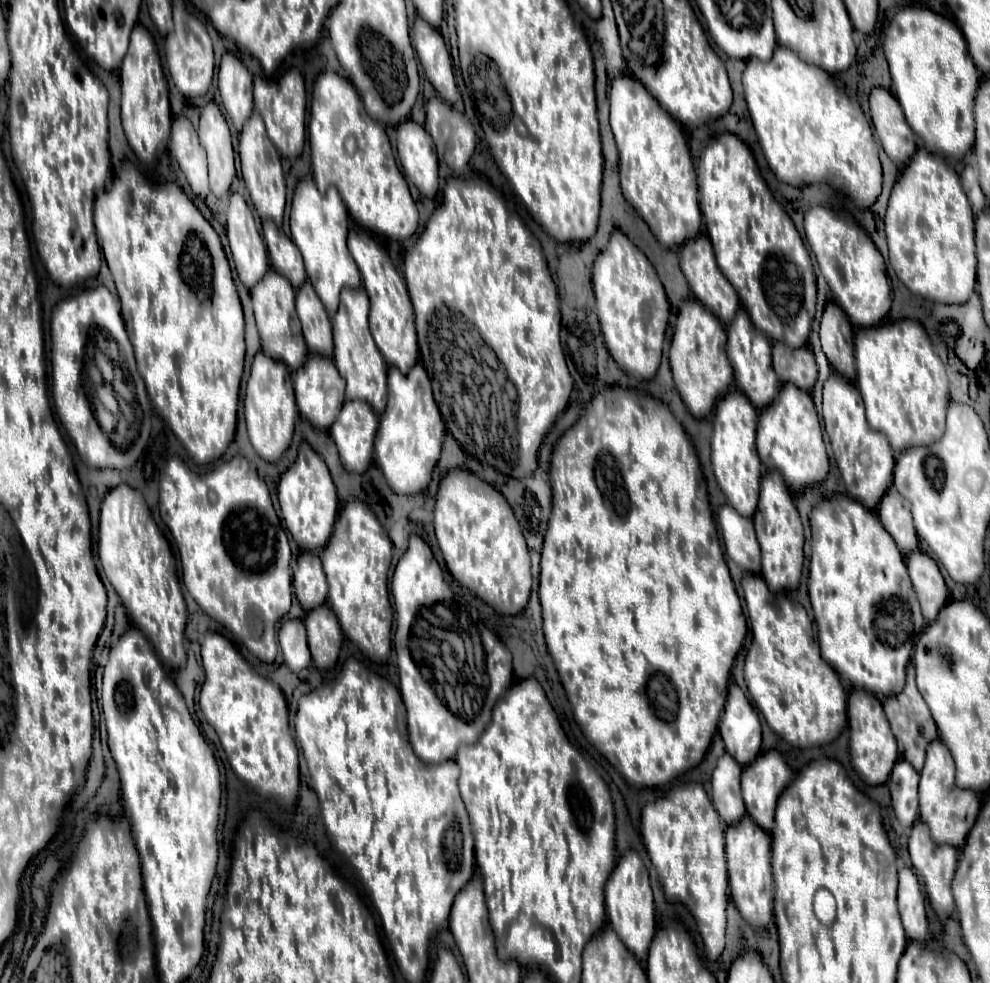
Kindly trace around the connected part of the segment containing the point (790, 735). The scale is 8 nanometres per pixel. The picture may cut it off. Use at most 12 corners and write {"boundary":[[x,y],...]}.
{"boundary":[[744,573],[744,679],[794,747],[830,743],[846,691],[804,607]]}

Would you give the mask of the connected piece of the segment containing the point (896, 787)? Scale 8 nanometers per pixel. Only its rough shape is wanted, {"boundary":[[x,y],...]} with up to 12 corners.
{"boundary":[[904,757],[886,781],[896,817],[918,819],[920,773]]}

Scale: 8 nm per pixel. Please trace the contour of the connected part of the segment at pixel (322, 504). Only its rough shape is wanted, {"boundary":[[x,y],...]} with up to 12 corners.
{"boundary":[[308,443],[278,481],[284,523],[300,549],[328,543],[338,493]]}

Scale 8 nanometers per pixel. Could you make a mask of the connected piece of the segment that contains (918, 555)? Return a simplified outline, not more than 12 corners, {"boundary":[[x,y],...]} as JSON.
{"boundary":[[930,555],[906,557],[926,623],[948,601],[948,587]]}

